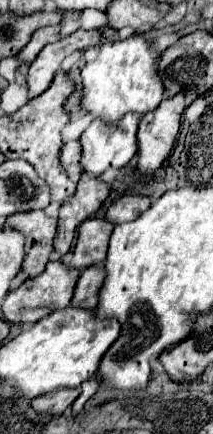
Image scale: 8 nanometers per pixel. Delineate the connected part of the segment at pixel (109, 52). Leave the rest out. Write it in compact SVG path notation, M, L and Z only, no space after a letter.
M131 35L125 41L107 41L101 45L93 63L87 63L81 71L83 99L81 105L87 113L115 125L125 113L133 111L139 117L153 111L163 99L163 83L157 75L159 53L141 35Z

